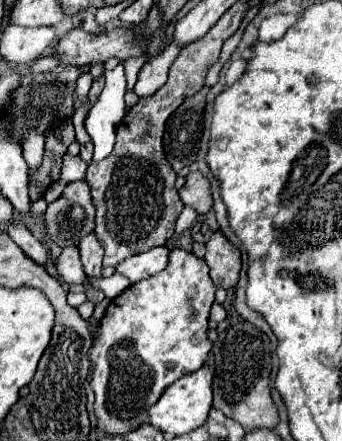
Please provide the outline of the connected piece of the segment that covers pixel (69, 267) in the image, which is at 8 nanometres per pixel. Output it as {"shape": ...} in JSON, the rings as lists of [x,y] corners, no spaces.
{"shape":[[[63,249],[57,263],[57,271],[65,283],[83,283],[85,271],[79,259],[79,249]]]}

